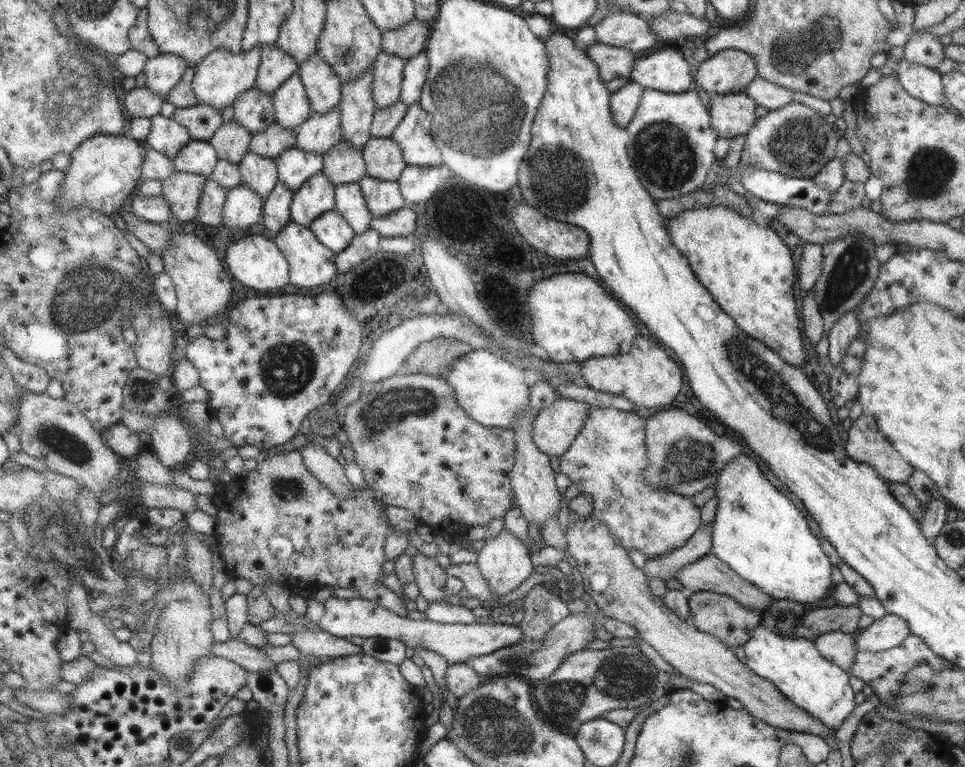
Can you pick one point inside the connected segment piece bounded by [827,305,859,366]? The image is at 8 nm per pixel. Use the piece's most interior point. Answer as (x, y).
(844, 331)

